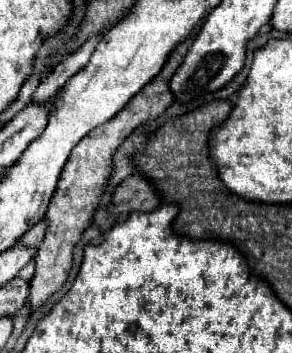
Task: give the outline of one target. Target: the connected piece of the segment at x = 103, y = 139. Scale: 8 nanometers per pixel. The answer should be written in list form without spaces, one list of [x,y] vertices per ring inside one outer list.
[[[203,20],[195,26],[195,30],[191,32],[189,38],[185,38],[181,44],[177,44],[177,48],[169,54],[165,66],[161,68],[161,72],[149,82],[145,84],[129,102],[125,108],[121,108],[109,122],[105,122],[103,126],[91,130],[71,152],[57,190],[49,202],[47,214],[45,214],[45,222],[47,222],[47,230],[45,230],[45,238],[35,254],[35,276],[31,280],[31,294],[29,294],[29,304],[31,308],[39,308],[49,296],[53,296],[63,282],[69,276],[71,270],[71,258],[73,258],[73,246],[77,244],[77,240],[81,238],[81,232],[91,224],[93,212],[99,204],[99,196],[103,192],[103,186],[107,184],[109,176],[111,176],[111,156],[117,150],[117,146],[131,134],[133,128],[145,124],[147,120],[157,118],[159,114],[165,112],[165,108],[173,102],[173,92],[169,88],[169,82],[173,78],[173,74],[177,72],[177,68],[181,66],[187,50],[191,48],[197,30],[201,28]]]

